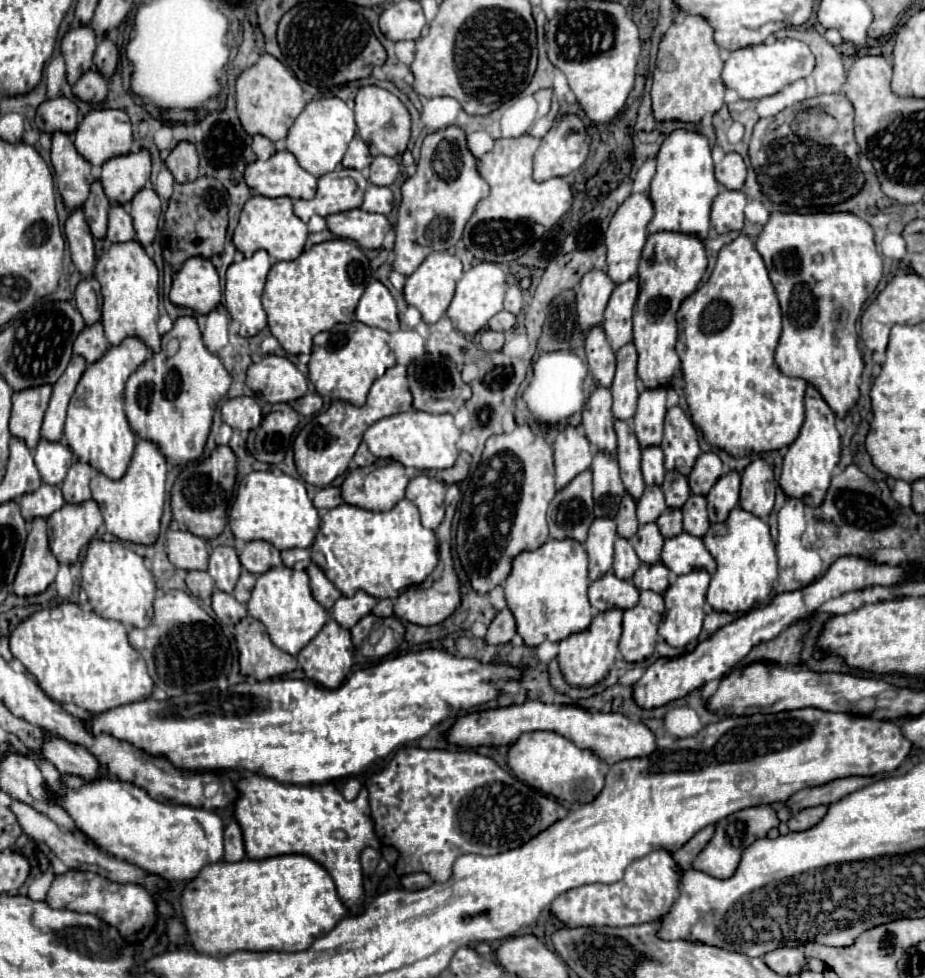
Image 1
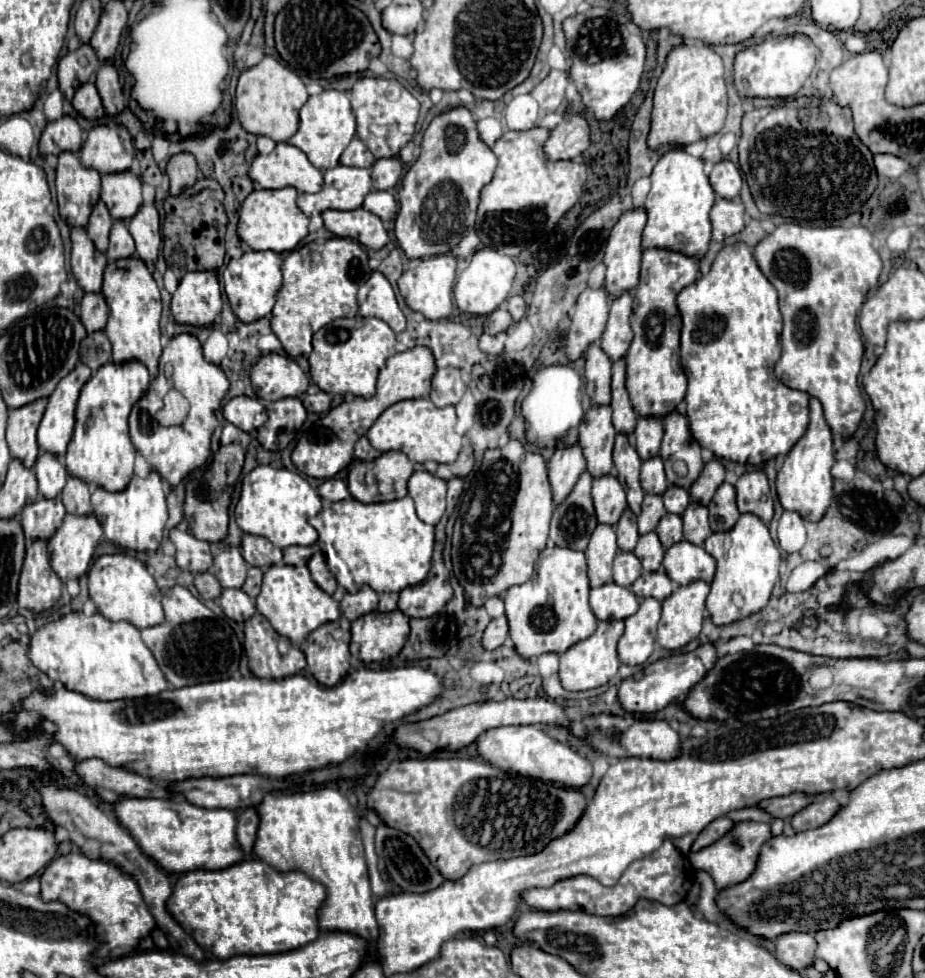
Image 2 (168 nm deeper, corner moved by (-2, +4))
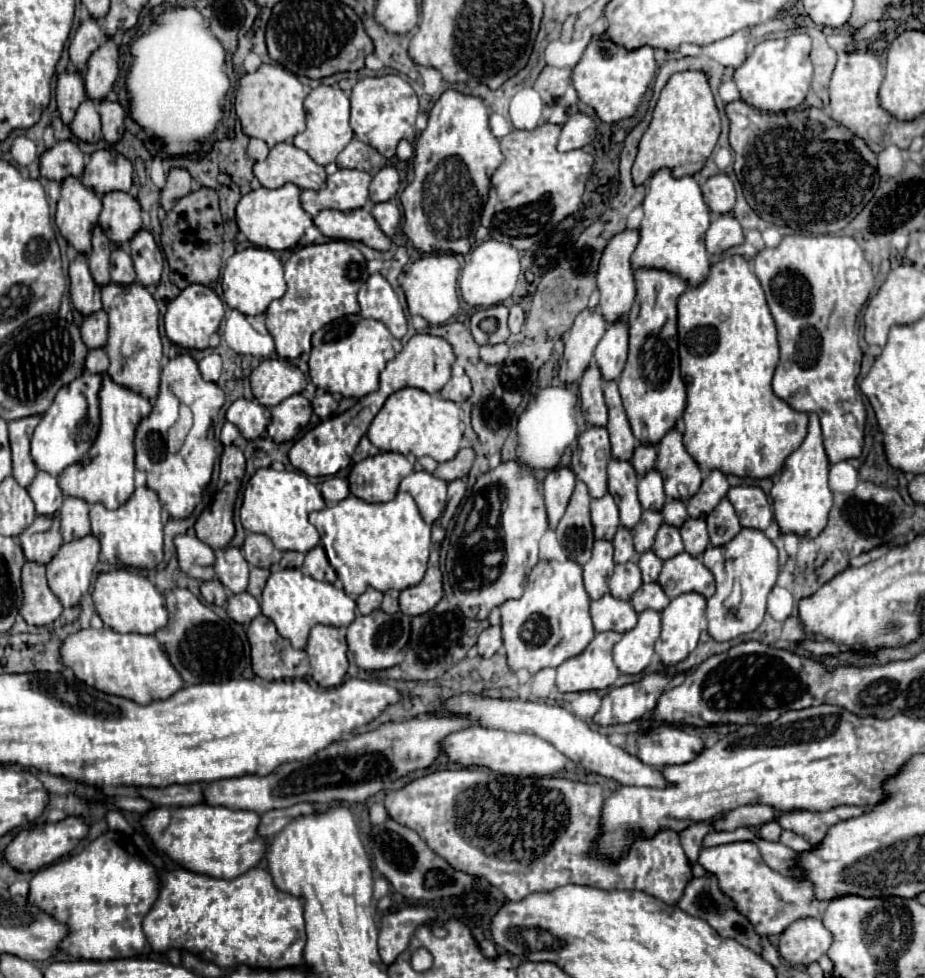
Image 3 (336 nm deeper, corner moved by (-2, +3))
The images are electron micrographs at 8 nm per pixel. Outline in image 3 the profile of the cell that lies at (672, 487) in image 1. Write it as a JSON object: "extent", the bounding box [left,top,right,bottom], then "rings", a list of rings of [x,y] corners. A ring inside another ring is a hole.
{"extent":[663,500,687,526],"rings":[[[671,500],[665,504],[663,508],[663,522],[669,524],[669,526],[683,526],[683,522],[687,520],[687,510],[685,510],[685,504],[681,500]]]}

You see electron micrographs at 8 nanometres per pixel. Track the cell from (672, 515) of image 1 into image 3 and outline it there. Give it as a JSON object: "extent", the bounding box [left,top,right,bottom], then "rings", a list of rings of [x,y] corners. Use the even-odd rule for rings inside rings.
{"extent":[653,524,683,560],"rings":[[[663,524],[655,536],[655,544],[653,544],[653,552],[661,558],[661,560],[667,560],[667,558],[673,558],[675,554],[681,554],[683,552],[683,540],[681,540],[681,534],[675,526],[669,526],[669,524]]]}

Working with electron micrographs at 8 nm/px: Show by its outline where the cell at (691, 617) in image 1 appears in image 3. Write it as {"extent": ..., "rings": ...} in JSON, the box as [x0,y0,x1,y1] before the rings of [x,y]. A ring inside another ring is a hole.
{"extent":[655,592,705,666],"rings":[[[695,592],[673,598],[661,612],[661,638],[655,644],[655,652],[665,666],[679,664],[695,650],[703,614],[705,598]]]}

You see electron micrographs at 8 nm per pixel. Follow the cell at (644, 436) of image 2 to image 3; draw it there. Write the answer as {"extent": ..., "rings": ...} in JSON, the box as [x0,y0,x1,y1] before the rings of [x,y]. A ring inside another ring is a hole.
{"extent":[631,444,657,478],"rings":[[[641,444],[639,448],[635,448],[633,458],[631,458],[631,464],[635,466],[635,472],[637,472],[639,478],[641,478],[643,474],[647,474],[647,470],[653,470],[653,468],[655,468],[655,460],[657,460],[657,450],[655,450],[655,446],[645,446],[645,444]]]}

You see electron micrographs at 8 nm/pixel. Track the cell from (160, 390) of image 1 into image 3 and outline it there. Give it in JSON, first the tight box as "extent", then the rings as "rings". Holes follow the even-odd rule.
{"extent":[135,354,225,520],"rings":[[[179,354],[169,360],[161,372],[159,396],[153,404],[153,410],[147,418],[141,420],[135,434],[135,464],[137,470],[147,474],[147,488],[151,488],[169,518],[183,520],[195,506],[203,500],[203,490],[211,482],[213,464],[215,464],[215,436],[213,436],[213,418],[219,414],[225,404],[225,394],[215,382],[205,382],[199,374],[197,362],[189,354]],[[185,404],[193,412],[193,428],[187,434],[183,448],[177,454],[167,450],[167,430],[177,422],[179,406]]]}

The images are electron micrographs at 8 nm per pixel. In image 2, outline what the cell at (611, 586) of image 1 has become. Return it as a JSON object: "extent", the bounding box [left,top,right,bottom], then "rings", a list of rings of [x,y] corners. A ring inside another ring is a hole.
{"extent":[589,583,639,619],"rings":[[[605,583],[601,587],[591,589],[589,605],[597,619],[625,619],[639,609],[639,599],[629,587],[621,587],[617,583]]]}

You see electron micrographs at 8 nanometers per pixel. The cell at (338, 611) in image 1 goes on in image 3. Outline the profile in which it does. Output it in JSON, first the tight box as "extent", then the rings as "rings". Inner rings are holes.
{"extent":[357,588,383,614],"rings":[[[367,588],[359,598],[357,598],[357,608],[361,614],[371,614],[371,610],[377,610],[383,602],[383,592],[375,588]]]}

